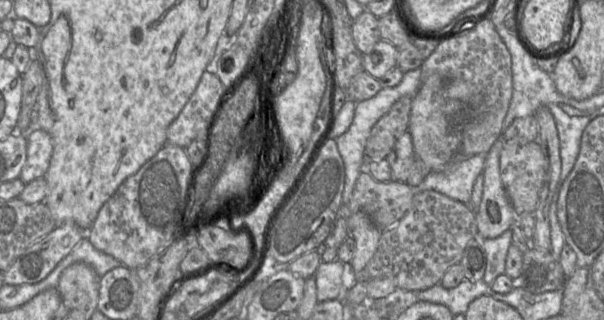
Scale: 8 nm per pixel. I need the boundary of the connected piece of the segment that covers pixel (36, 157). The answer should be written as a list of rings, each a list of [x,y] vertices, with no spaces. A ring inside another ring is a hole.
[[[30,130],[27,137],[27,158],[19,179],[27,184],[42,178],[49,167],[53,152],[51,136],[44,130]]]

